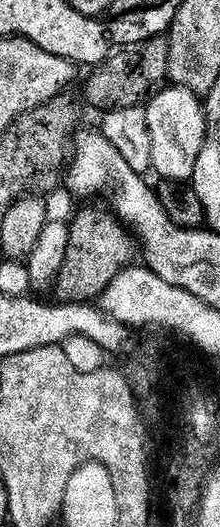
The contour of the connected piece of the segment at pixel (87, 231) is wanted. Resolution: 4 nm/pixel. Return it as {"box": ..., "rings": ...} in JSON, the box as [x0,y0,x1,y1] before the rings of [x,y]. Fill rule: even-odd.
{"box":[54,203,135,302],"rings":[[[87,203],[68,224],[68,242],[64,260],[54,279],[55,299],[58,302],[88,302],[99,297],[108,283],[132,261],[135,251],[133,237],[107,208]]]}

